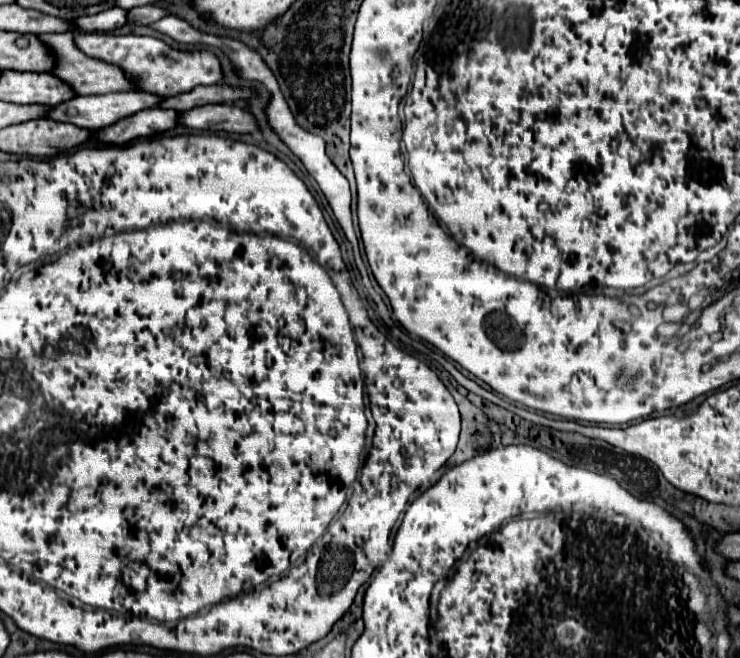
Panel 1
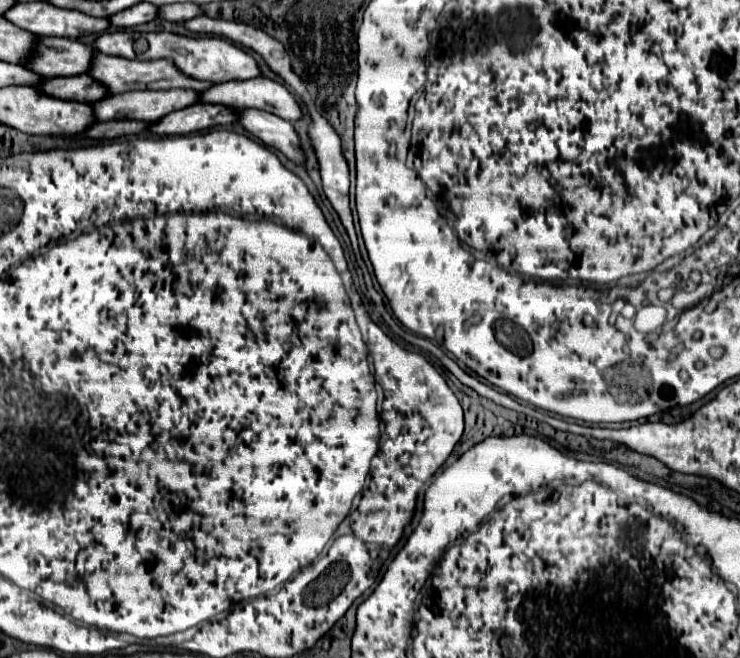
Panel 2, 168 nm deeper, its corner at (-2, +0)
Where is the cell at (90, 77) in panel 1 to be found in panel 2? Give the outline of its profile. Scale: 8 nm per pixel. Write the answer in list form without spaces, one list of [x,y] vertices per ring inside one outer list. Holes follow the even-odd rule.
[[[95,51],[95,59],[91,63],[91,71],[89,75],[97,81],[101,81],[111,95],[115,93],[123,93],[123,91],[133,91],[133,89],[175,89],[175,87],[183,87],[183,89],[197,89],[197,91],[205,91],[207,87],[211,87],[213,83],[207,81],[199,81],[199,79],[191,79],[189,75],[183,75],[175,63],[171,63],[169,59],[157,59],[157,61],[137,61],[137,59],[125,59],[125,57],[111,57],[105,53]]]

